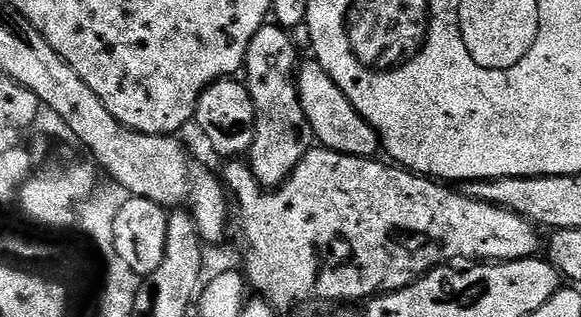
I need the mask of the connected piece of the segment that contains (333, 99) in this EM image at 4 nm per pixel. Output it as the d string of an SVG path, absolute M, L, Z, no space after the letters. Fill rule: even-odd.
M307 58L301 61L296 72L299 100L303 104L304 114L311 124L313 139L330 152L339 152L345 156L365 156L374 158L379 155L380 145L376 130L358 112L352 102L348 102L346 92L328 78L328 70L320 66L317 60Z

